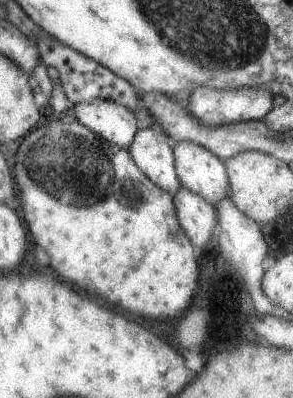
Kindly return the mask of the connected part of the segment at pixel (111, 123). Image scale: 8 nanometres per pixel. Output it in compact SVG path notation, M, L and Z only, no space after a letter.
M113 100L79 102L72 107L70 116L104 140L127 149L138 132L134 111Z

